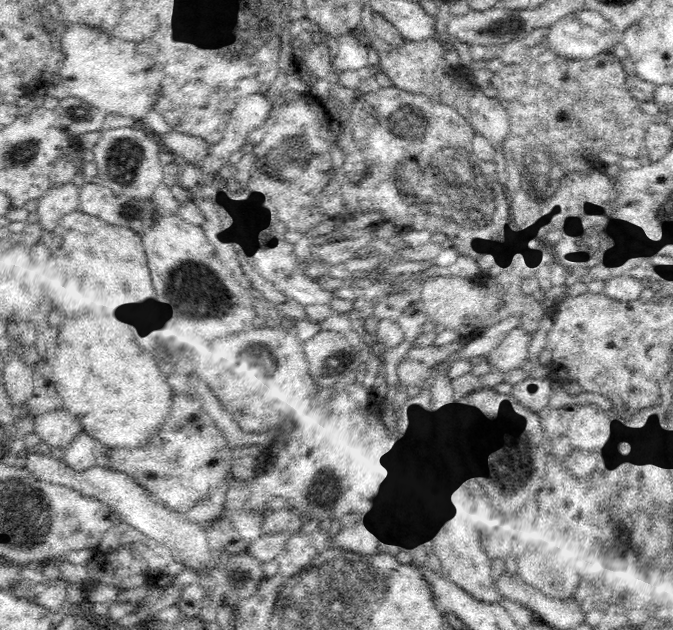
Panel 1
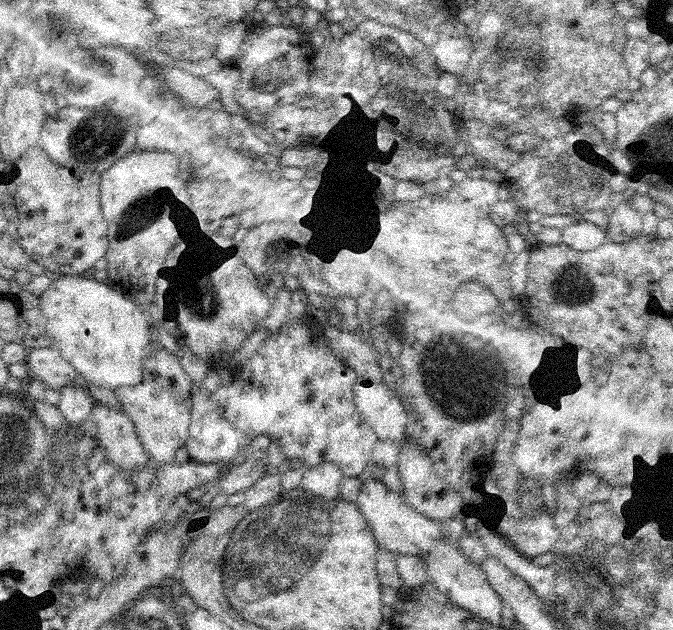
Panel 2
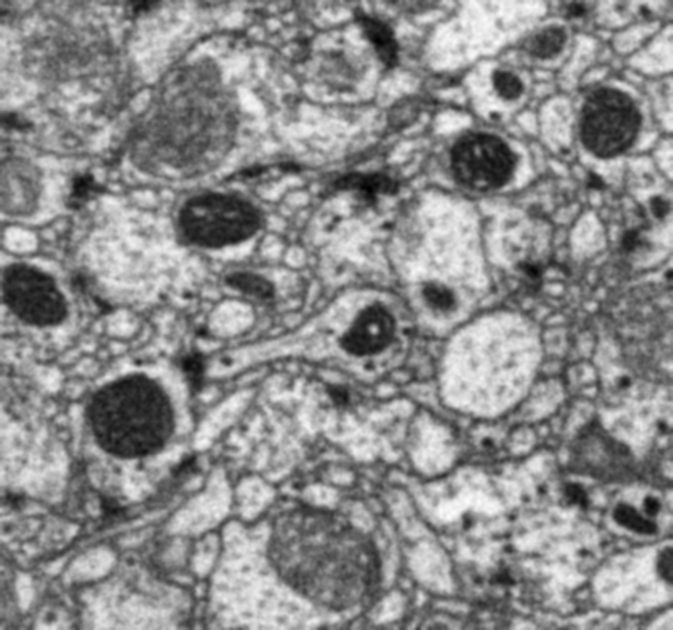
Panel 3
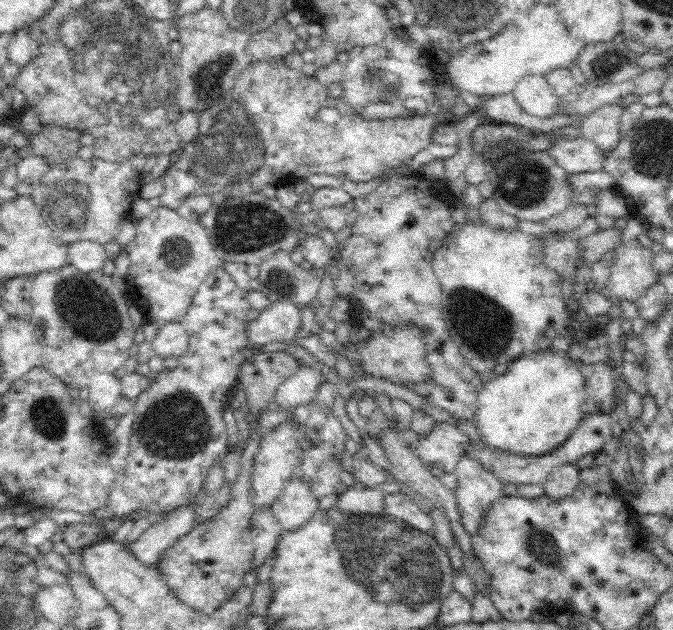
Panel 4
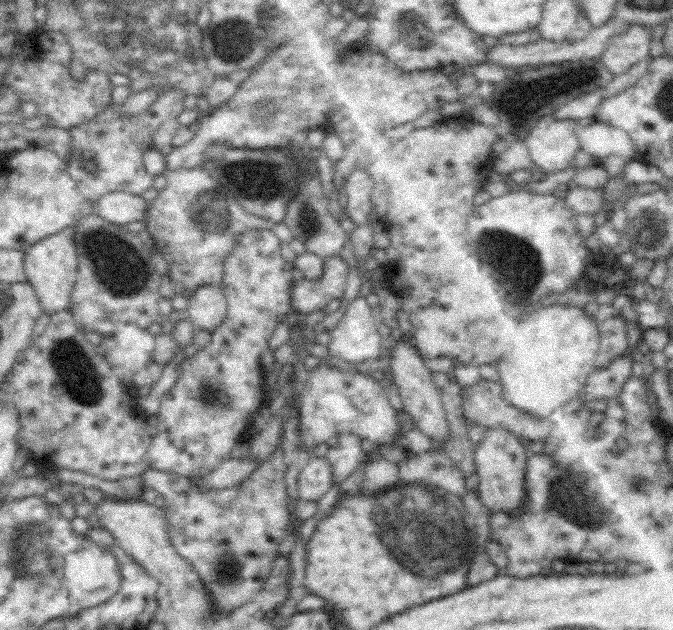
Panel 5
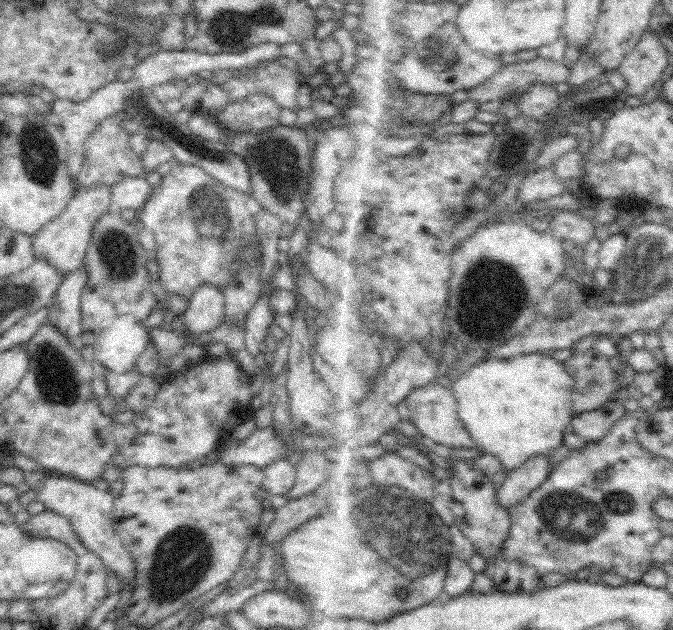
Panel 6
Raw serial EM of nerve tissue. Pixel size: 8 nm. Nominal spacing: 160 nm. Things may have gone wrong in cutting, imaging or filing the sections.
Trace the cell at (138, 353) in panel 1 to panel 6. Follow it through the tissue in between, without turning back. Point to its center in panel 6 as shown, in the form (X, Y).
(513, 408)

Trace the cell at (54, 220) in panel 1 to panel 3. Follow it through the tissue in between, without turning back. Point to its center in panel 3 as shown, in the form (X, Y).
(556, 112)

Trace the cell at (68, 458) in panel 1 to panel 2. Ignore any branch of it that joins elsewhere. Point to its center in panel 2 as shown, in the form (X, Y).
(74, 403)

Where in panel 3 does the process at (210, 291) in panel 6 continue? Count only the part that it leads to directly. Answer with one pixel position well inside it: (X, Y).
(121, 323)

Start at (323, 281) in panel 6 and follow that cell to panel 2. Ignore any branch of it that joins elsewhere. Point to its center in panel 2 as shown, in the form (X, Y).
(341, 273)

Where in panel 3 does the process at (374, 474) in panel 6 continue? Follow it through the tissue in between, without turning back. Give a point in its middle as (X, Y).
(359, 515)

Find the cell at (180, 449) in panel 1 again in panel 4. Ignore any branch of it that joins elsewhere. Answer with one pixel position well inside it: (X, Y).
(479, 485)

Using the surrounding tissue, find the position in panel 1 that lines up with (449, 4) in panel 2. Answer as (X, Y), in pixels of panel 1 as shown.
(471, 77)

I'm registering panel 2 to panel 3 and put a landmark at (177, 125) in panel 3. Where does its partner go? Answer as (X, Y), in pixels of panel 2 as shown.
(415, 115)

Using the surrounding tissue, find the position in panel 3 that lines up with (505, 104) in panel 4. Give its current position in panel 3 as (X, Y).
(458, 85)

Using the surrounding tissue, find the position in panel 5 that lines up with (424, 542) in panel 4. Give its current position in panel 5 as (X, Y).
(443, 507)

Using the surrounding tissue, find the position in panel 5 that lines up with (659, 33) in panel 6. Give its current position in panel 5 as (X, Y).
(640, 3)

